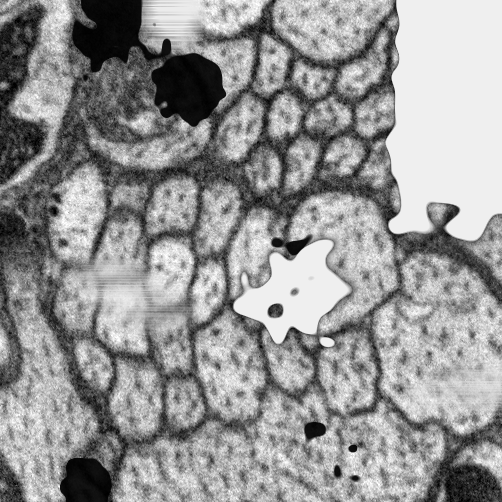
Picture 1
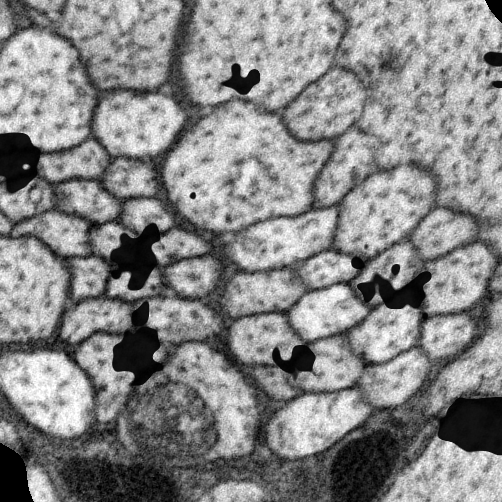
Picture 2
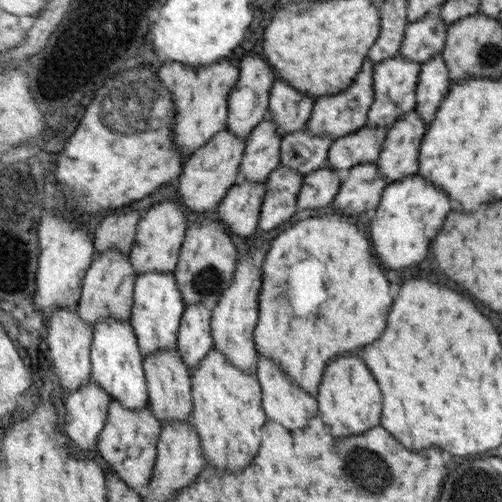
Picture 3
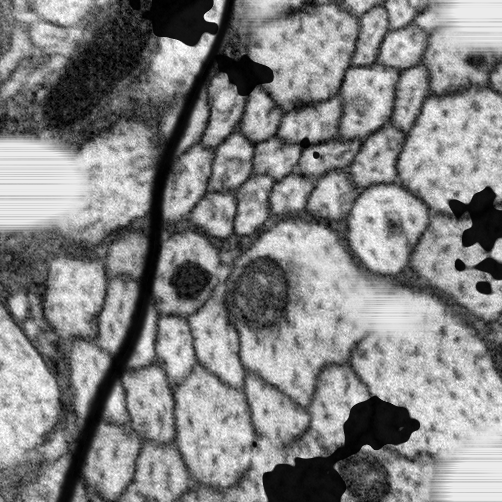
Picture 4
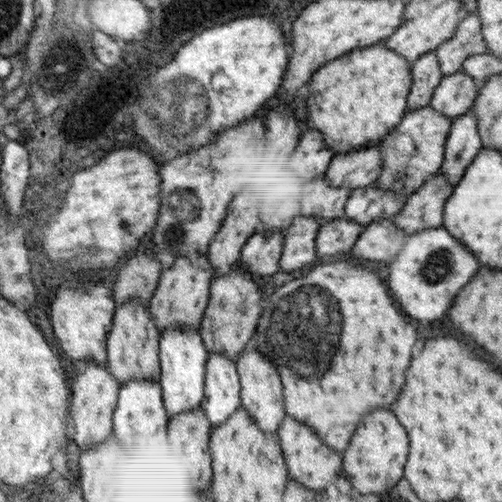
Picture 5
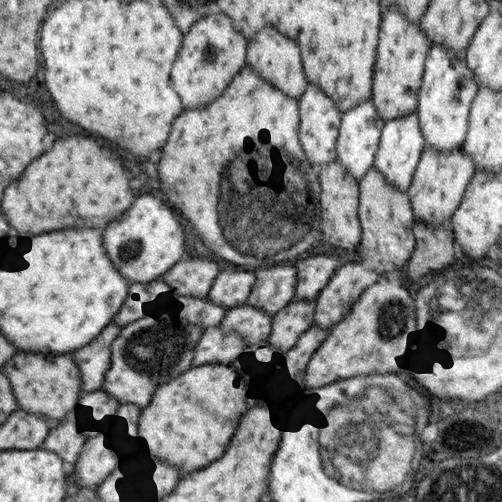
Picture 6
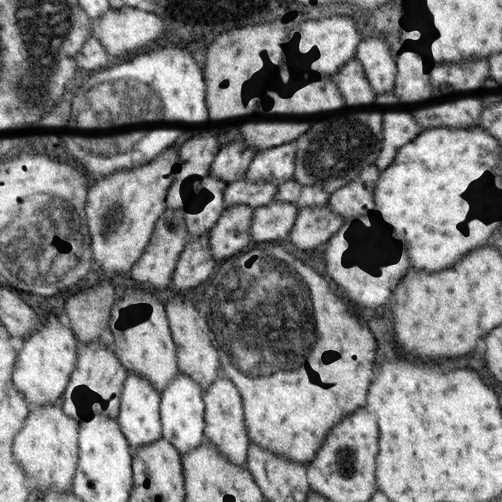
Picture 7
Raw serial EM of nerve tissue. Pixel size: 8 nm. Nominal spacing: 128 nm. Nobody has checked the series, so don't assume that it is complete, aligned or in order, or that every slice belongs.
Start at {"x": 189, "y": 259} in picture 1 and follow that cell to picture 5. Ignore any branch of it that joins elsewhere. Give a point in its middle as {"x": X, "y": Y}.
{"x": 185, "y": 357}

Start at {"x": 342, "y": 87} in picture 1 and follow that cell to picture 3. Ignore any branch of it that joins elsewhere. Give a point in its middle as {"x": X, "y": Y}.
{"x": 345, "y": 113}

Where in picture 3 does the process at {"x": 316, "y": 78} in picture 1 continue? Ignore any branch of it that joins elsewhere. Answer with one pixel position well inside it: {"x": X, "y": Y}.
{"x": 290, "y": 110}

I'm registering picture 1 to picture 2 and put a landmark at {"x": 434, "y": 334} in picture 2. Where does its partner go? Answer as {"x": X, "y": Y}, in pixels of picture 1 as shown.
{"x": 94, "y": 376}

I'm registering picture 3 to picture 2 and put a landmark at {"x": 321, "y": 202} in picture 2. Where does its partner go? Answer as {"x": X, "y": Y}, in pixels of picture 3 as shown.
{"x": 263, "y": 336}

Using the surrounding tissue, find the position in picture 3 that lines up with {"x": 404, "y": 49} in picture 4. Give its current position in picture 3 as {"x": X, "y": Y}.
{"x": 416, "y": 54}

